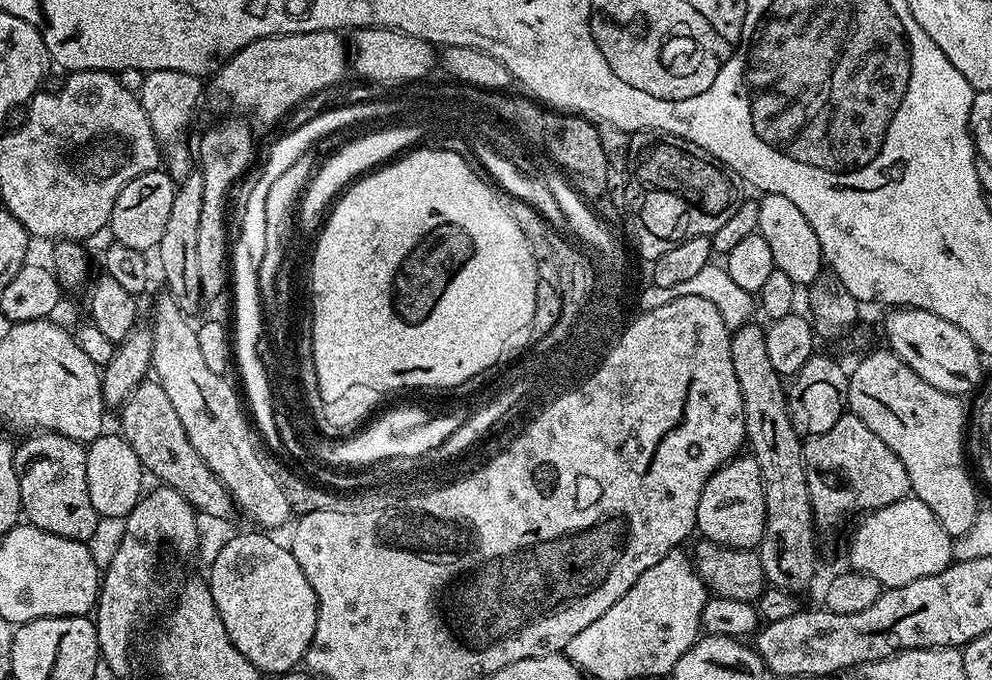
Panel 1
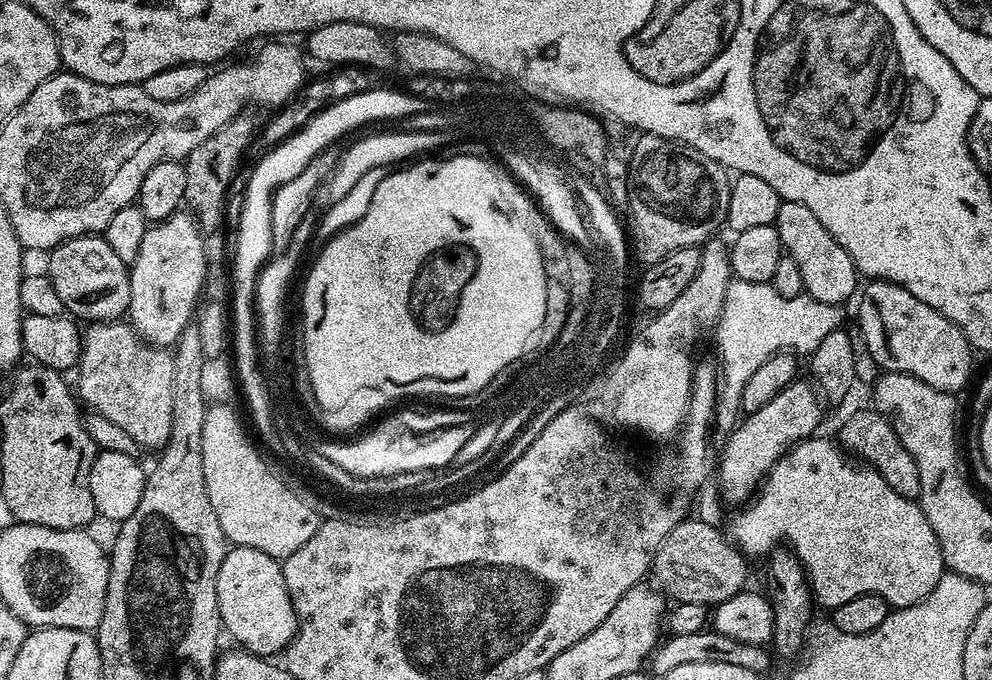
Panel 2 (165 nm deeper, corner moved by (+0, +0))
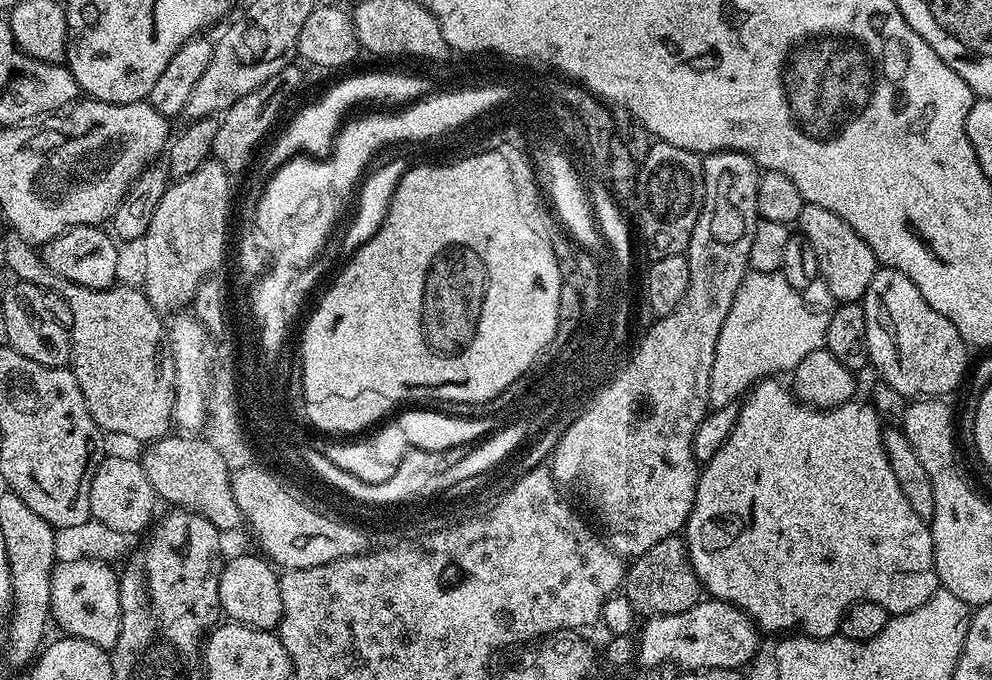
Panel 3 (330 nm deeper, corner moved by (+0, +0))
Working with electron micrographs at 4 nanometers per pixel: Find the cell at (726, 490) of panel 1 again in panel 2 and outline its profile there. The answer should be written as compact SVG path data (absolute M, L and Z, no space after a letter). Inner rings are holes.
M793 380L790 386L786 386L786 390L782 390L782 394L774 394L774 398L770 398L762 410L747 413L724 441L724 453L718 456L718 492L727 503L729 500L736 504L732 506L740 506L751 500L763 484L768 471L792 445L817 435L819 428L816 427L824 416L825 405L819 391L805 380Z

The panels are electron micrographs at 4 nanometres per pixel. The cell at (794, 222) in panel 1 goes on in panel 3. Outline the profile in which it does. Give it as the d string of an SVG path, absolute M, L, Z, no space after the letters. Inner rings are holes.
M805 203L798 221L798 232L814 246L814 254L818 257L819 279L830 286L830 294L834 294L837 302L860 302L866 294L866 286L870 286L870 278L874 278L878 267L875 250L866 246L866 242L838 214L830 214L817 204Z

